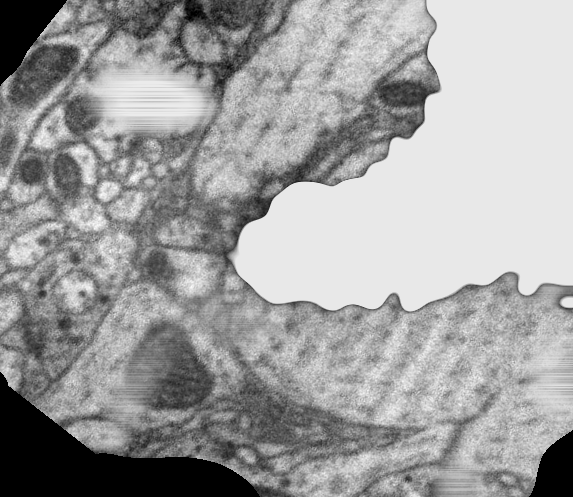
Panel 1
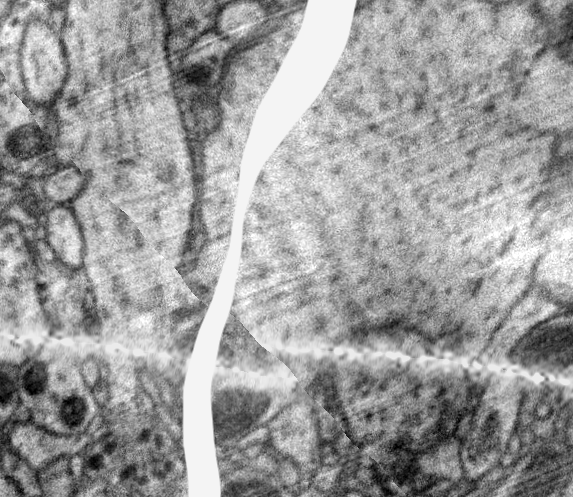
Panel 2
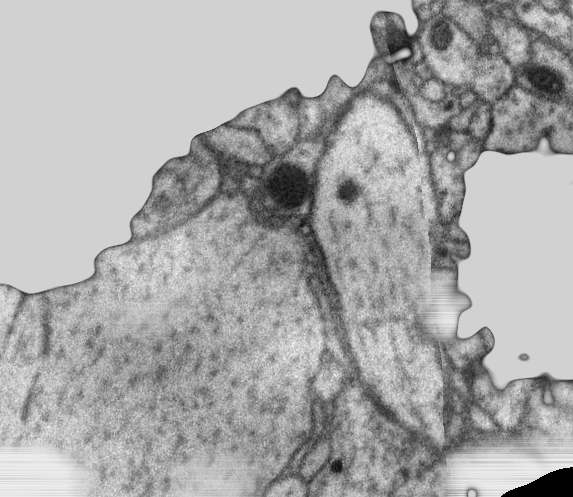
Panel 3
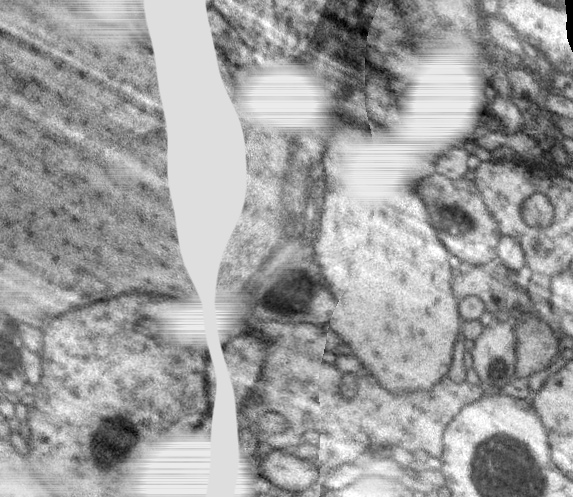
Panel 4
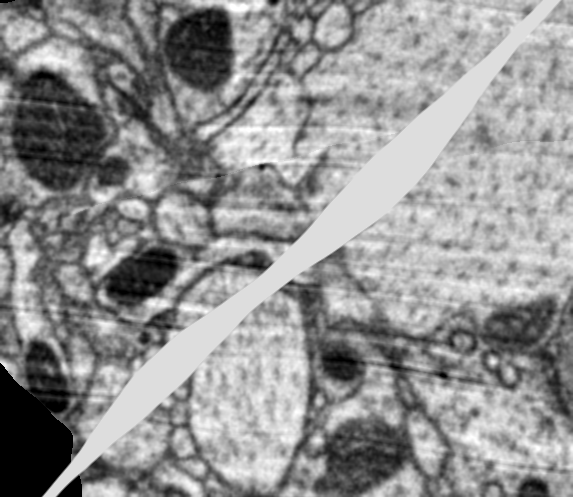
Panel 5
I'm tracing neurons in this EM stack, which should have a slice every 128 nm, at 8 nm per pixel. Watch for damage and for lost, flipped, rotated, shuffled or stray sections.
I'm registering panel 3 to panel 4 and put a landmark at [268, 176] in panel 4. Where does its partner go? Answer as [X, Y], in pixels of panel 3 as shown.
[284, 308]

